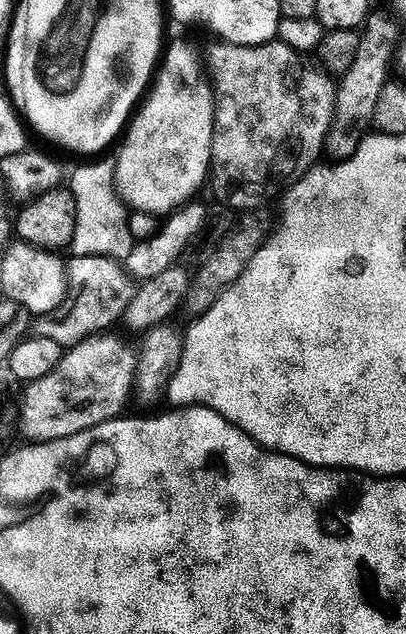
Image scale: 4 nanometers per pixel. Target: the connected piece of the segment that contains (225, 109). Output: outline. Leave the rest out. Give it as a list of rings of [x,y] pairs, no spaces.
[[[218,41],[217,46],[209,46],[203,50],[203,70],[209,74],[209,82],[213,85],[213,110],[211,106],[211,117],[213,119],[213,143],[209,149],[209,172],[207,175],[208,189],[213,189],[213,194],[225,206],[233,210],[245,210],[241,212],[253,212],[256,206],[264,204],[268,198],[276,199],[282,193],[283,188],[297,181],[313,169],[318,158],[322,155],[325,141],[325,131],[329,129],[329,119],[333,114],[333,95],[335,93],[335,82],[330,75],[320,69],[311,67],[305,63],[306,59],[287,44],[279,41],[264,42],[258,46],[233,46],[230,42]]]

